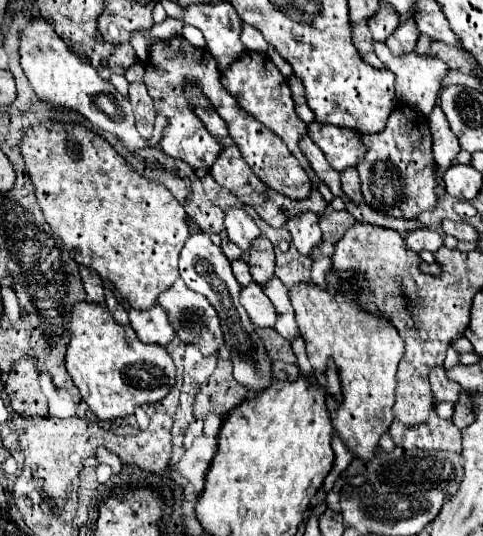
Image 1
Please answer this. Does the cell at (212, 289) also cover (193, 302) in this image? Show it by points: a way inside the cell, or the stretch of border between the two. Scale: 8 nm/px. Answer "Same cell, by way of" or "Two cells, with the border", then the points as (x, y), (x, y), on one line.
Two cells, with the border (180, 278), (191, 291), (204, 295), (215, 308), (219, 316), (224, 344)

